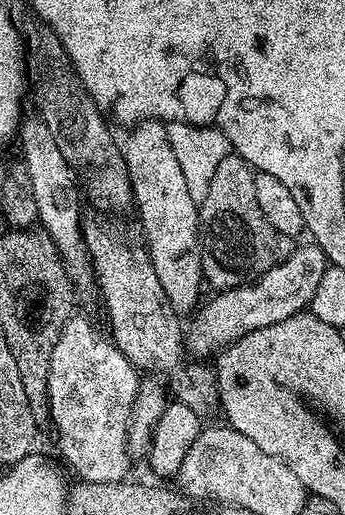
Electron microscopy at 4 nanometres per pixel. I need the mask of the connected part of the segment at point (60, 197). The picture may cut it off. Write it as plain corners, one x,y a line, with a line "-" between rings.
33,115
33,117
25,116
23,120
21,120
18,130
18,142
19,141
20,149
24,152
24,161
28,164
28,166
26,166
26,172
34,191
34,203
38,203
39,224
42,226
44,232
51,235
54,247
58,247
60,258
63,259
65,265
67,265
68,276
72,278
73,282
75,282
77,286
91,286
94,281
92,262
86,252
82,220
80,221
80,197
82,201
82,189
81,186
80,189
76,186
76,179
72,175
73,170
70,168
69,161
64,158
62,151
58,147
55,132
45,123
43,117
39,115

